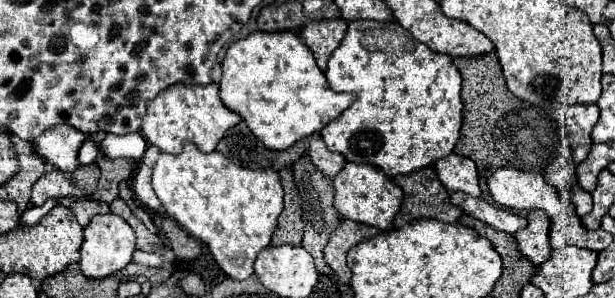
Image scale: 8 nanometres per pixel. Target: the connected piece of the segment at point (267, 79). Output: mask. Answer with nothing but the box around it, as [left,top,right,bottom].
[219,31,355,151]

